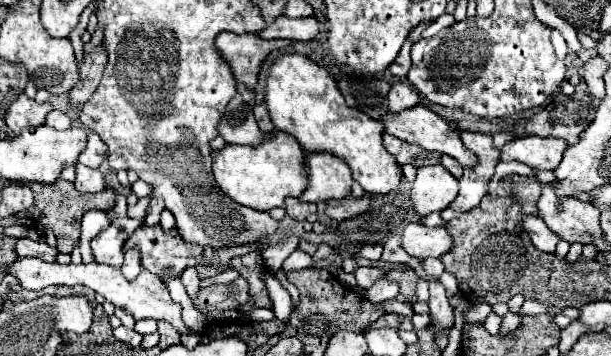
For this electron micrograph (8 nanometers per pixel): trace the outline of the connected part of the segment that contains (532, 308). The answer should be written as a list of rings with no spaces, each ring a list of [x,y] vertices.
[[[526,299],[523,303],[520,314],[524,315],[538,315],[538,314],[544,314],[544,313],[551,313],[552,315],[558,315],[562,312],[562,309],[556,308],[554,306],[548,306],[545,304],[542,304],[534,299]]]

